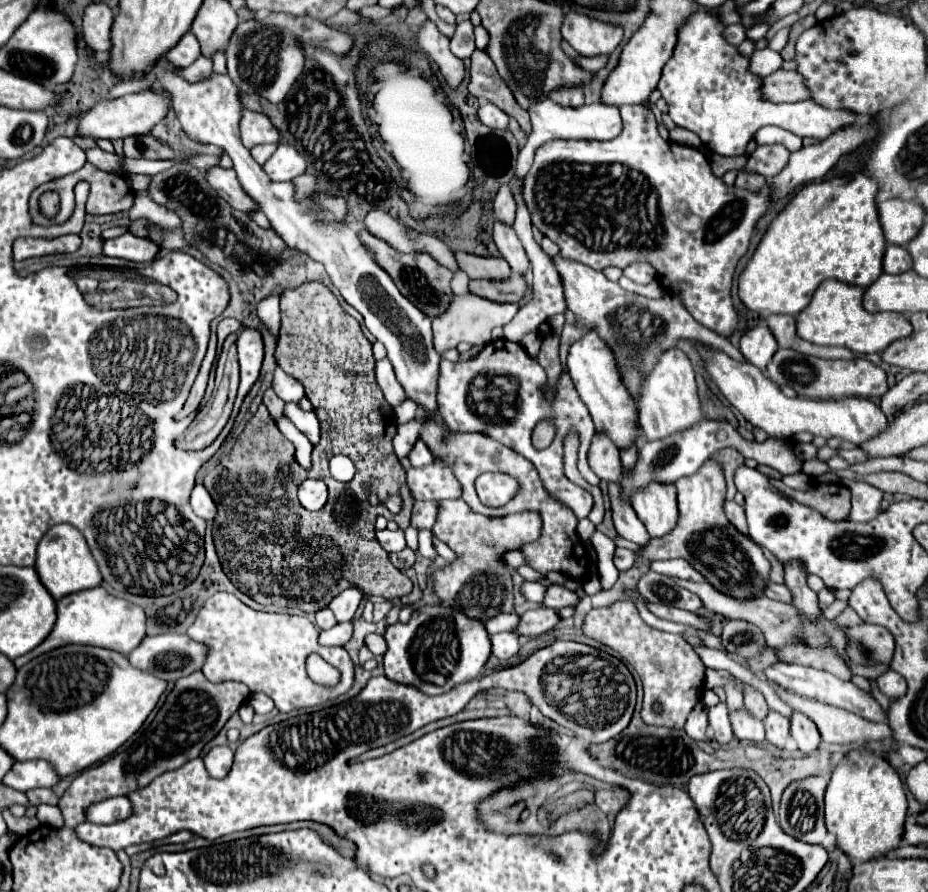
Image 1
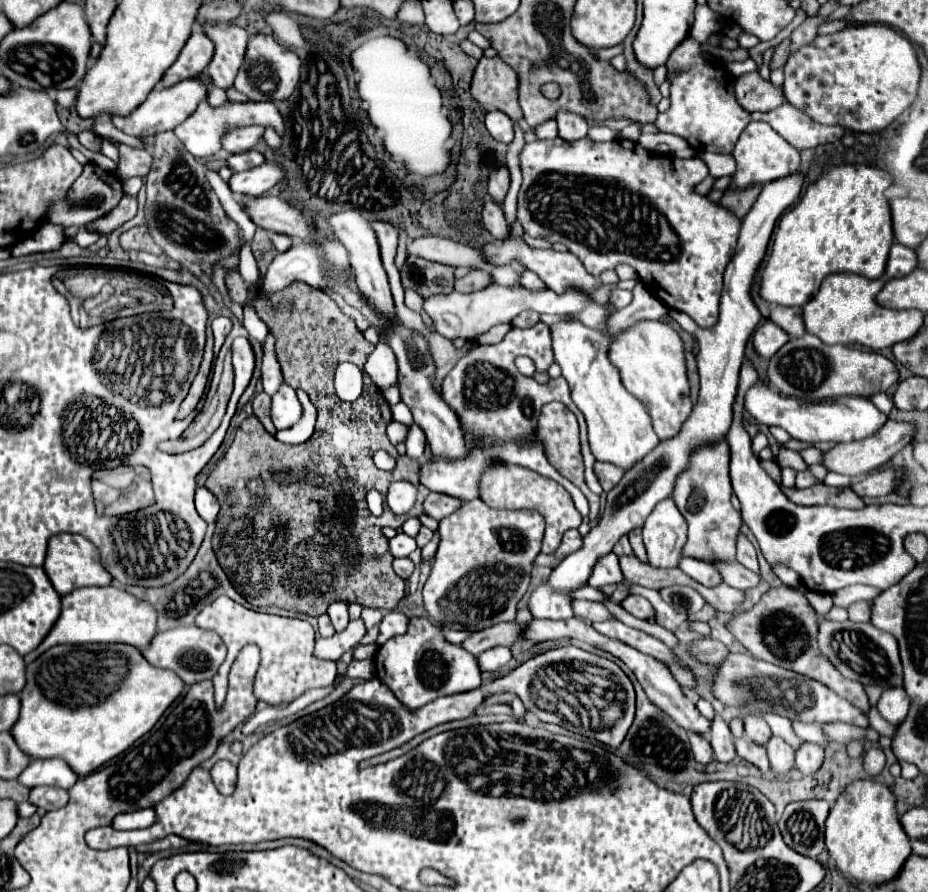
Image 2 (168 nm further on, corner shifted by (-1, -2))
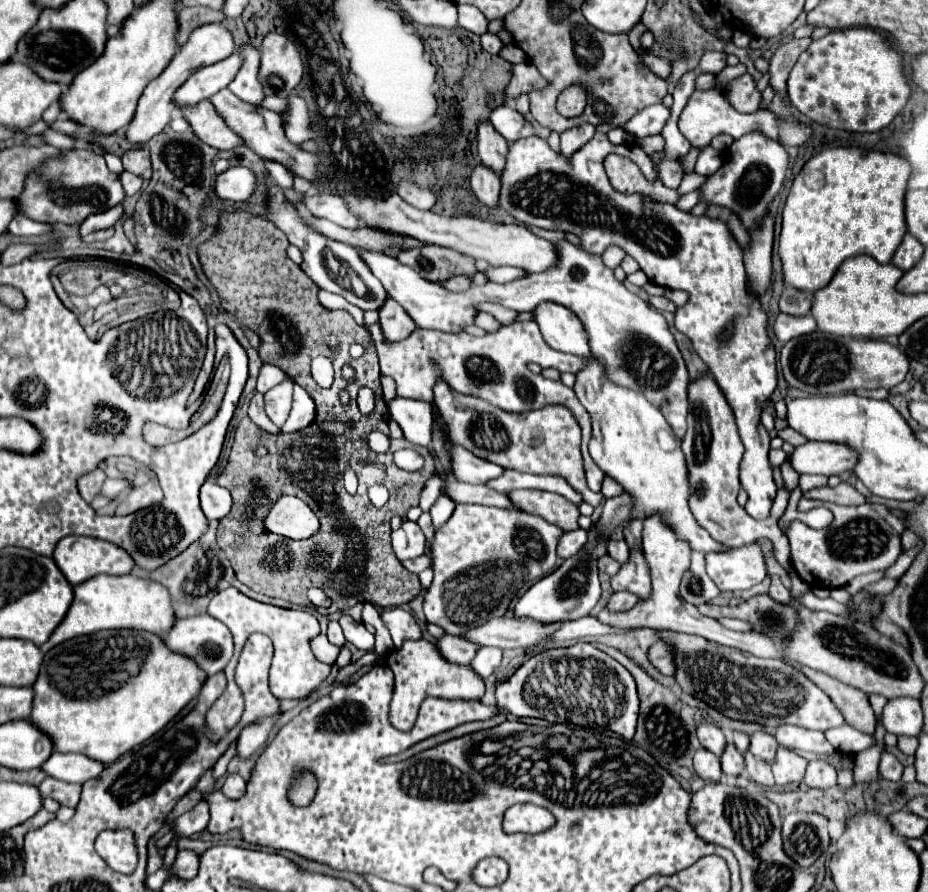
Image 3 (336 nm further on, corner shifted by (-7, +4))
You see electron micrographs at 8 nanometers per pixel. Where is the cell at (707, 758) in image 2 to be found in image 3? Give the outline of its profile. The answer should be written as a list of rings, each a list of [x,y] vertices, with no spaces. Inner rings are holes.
[[[698,748],[694,756],[694,772],[710,782],[718,782],[722,776],[720,758],[714,752],[708,752],[706,748]]]

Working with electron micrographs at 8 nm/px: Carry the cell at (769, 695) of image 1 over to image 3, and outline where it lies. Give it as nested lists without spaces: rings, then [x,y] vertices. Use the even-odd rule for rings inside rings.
[[[848,724],[830,728],[828,732],[824,732],[824,736],[836,750],[840,750],[844,754],[856,754],[856,752],[862,752],[874,744],[874,736],[866,736],[864,732],[854,730]]]

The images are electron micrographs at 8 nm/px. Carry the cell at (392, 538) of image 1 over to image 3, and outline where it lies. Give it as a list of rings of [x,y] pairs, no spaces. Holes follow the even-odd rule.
[[[404,520],[404,524],[392,532],[392,548],[394,548],[400,562],[424,554],[426,552],[426,538],[420,532],[420,526],[416,522]]]

